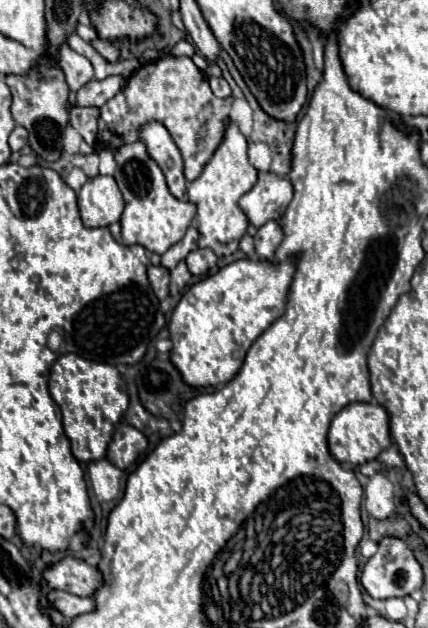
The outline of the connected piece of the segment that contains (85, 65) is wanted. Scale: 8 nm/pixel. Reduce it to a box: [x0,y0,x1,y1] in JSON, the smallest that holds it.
[56,43,94,93]

